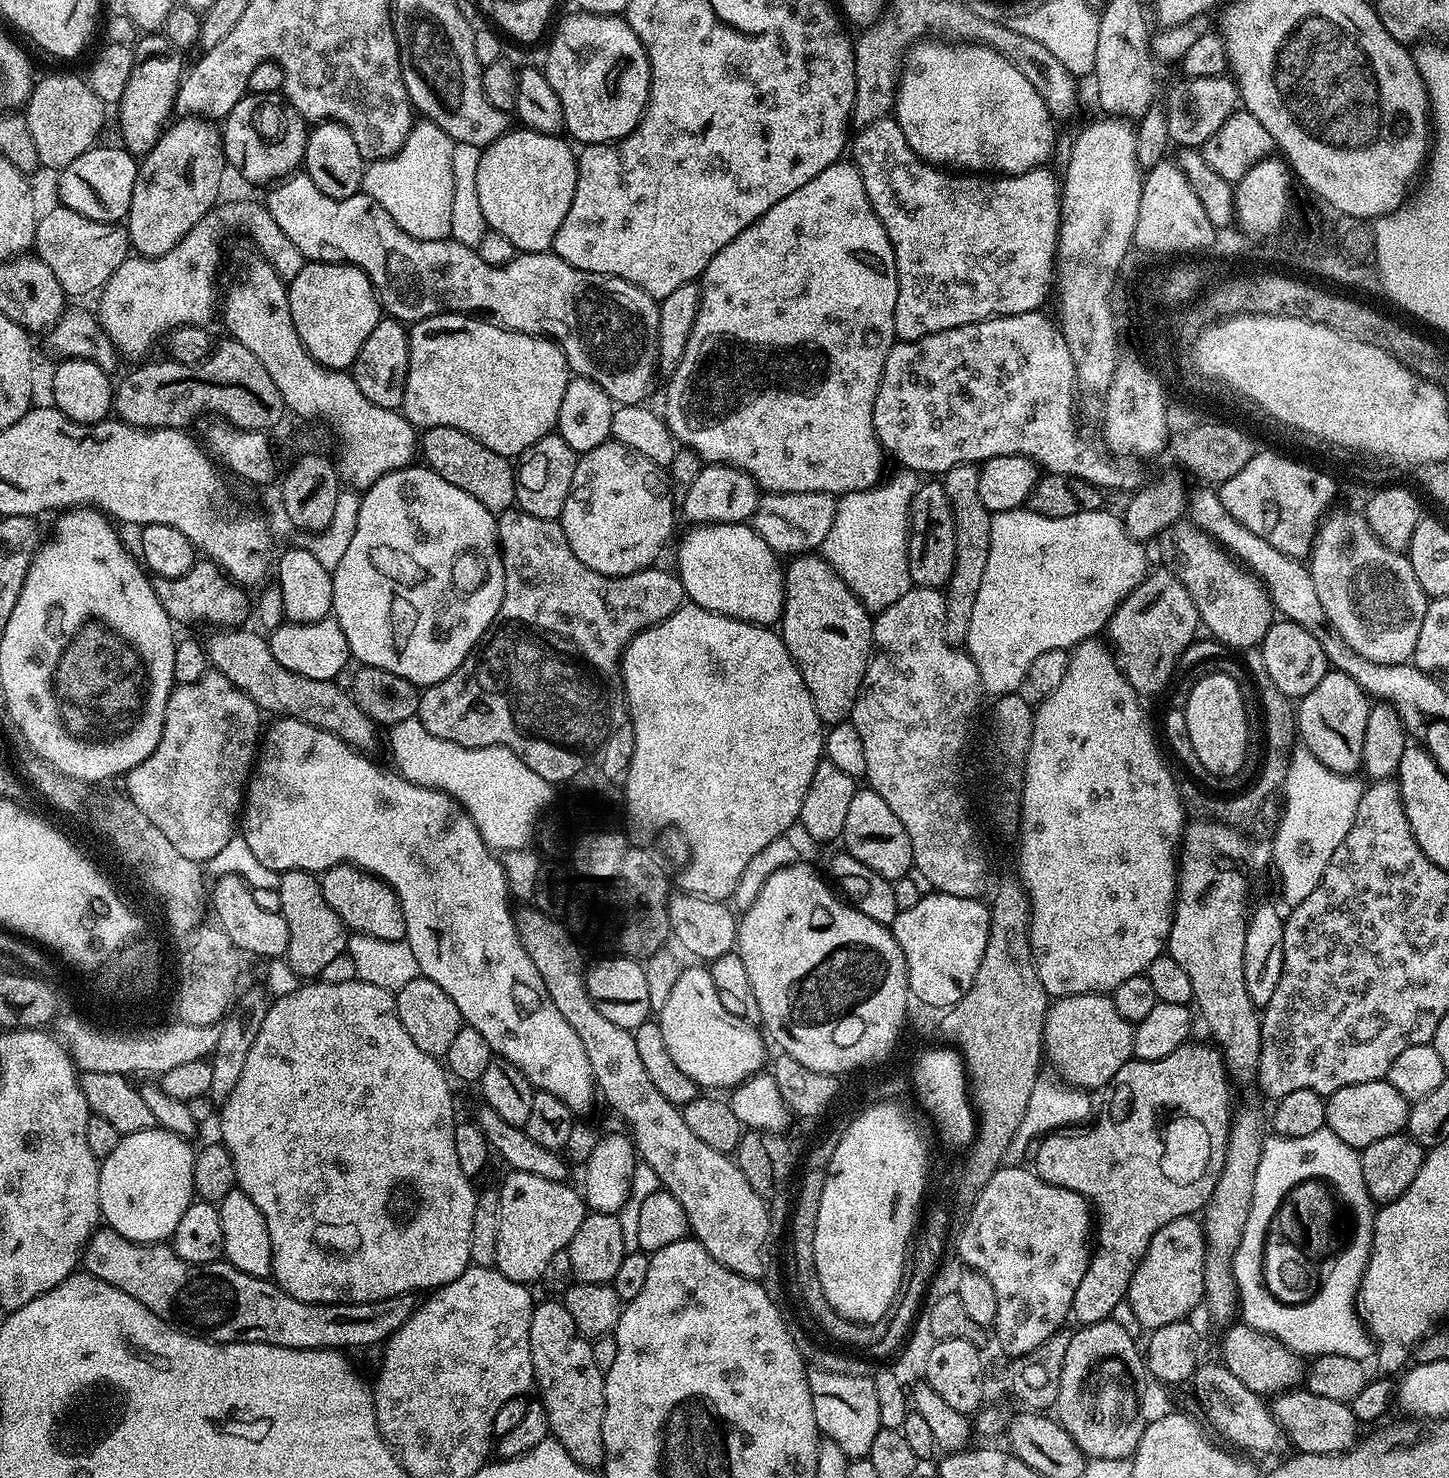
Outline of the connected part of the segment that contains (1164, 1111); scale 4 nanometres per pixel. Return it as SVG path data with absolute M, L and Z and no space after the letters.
M1189 1042L1183 1044L1174 1054L1166 1054L1166 1058L1157 1060L1137 1060L1135 1058L1128 1061L1114 1074L1114 1078L1106 1086L1108 1097L1104 1100L1104 1109L1095 1117L1096 1125L1088 1128L1085 1132L1076 1132L1080 1130L1057 1130L1051 1134L1045 1135L1041 1142L1041 1150L1034 1161L1034 1171L1037 1176L1046 1183L1054 1187L1062 1187L1066 1190L1076 1191L1078 1195L1084 1196L1089 1205L1094 1209L1094 1255L1089 1259L1086 1266L1086 1274L1082 1274L1082 1282L1078 1282L1078 1290L1074 1290L1074 1302L1072 1303L1071 1319L1079 1322L1081 1325L1093 1324L1109 1319L1116 1307L1125 1303L1130 1278L1142 1262L1154 1234L1162 1230L1170 1222L1174 1222L1183 1216L1195 1217L1205 1206L1208 1200L1214 1194L1214 1186L1218 1186L1218 1178L1222 1174L1222 1162L1226 1154L1226 1142L1228 1141L1228 1125L1230 1123L1230 1108L1228 1112L1228 1088L1230 1082L1227 1073L1224 1071L1224 1060L1220 1057L1219 1051L1215 1047L1207 1048L1204 1044L1195 1044Z

